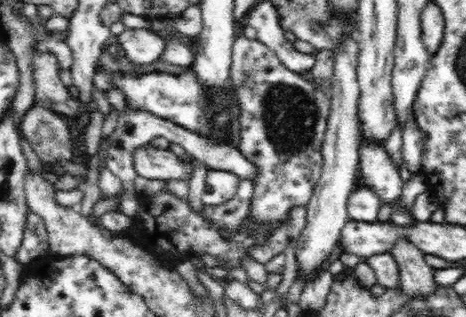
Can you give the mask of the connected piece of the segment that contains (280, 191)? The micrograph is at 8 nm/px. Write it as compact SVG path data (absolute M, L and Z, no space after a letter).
M247 37L235 38L232 42L233 66L230 66L231 82L235 102L239 104L241 134L237 135L237 147L254 164L256 177L253 180L253 196L249 206L248 219L240 224L240 230L247 236L267 236L271 224L285 221L294 207L306 207L313 196L322 174L322 144L327 126L330 95L323 89L309 83L299 72L289 70L266 44Z

